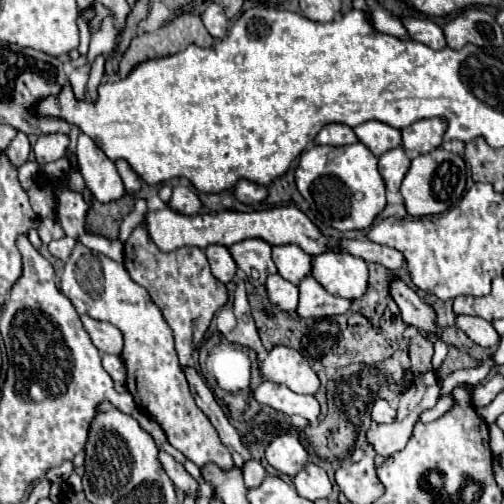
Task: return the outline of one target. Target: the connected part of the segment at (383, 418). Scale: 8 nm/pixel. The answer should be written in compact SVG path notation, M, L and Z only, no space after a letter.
M379 398L379 400L373 404L371 416L373 416L379 424L389 424L389 422L395 420L395 408L393 408L387 400Z

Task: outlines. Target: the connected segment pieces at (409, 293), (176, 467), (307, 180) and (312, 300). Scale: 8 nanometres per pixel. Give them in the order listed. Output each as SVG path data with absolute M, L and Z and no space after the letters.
M395 280L391 284L391 296L395 298L399 310L401 310L401 318L409 324L419 328L425 336L433 336L435 330L435 314L433 310L415 294L415 290L411 290L407 284L403 284L401 280Z
M159 450L159 462L161 462L163 470L167 472L167 476L173 480L173 484L175 484L177 488L181 488L183 492L195 496L195 492L197 492L197 482L187 474L187 470L185 470L179 462L175 462L175 460L173 460L167 452L163 452L163 450Z
M361 142L351 146L313 146L299 158L295 182L301 196L309 202L309 210L321 224L347 232L367 230L387 206L385 182L377 170L377 156Z
M307 276L299 284L299 306L301 318L329 318L345 314L351 308L351 300L329 294L313 276Z

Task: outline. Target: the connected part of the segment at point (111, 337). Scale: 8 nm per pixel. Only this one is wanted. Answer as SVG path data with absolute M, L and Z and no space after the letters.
M85 314L79 316L79 320L83 322L83 328L87 330L87 334L91 336L91 342L95 344L95 348L99 352L105 352L105 354L121 354L121 348L123 348L123 334L107 324L107 322L99 322L99 320L93 320Z

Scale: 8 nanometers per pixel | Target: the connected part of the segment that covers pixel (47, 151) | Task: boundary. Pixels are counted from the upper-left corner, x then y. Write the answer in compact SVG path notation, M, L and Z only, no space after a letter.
M49 134L49 136L39 136L33 152L37 158L39 166L45 166L49 162L55 162L65 156L69 146L69 138L65 134Z

